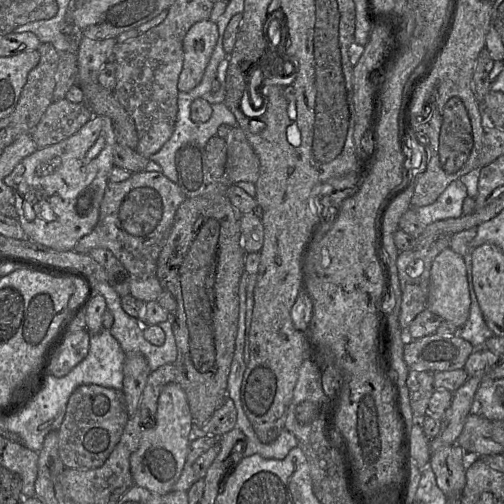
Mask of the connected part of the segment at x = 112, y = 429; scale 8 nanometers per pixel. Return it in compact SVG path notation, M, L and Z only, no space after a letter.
M94 384L77 387L69 397L63 422L58 430L58 454L66 468L94 469L102 466L129 420L124 394Z

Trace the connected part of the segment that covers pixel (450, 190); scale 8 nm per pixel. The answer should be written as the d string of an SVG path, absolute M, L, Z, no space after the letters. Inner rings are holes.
M478 170L470 171L452 181L432 204L414 208L417 216L425 225L439 220L458 218L462 214L462 204L469 196L478 194Z

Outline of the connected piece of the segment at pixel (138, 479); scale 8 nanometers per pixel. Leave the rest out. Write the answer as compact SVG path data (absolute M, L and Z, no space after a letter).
M177 383L166 384L158 398L154 425L143 431L137 449L130 456L134 485L161 495L171 492L187 461L189 444L194 435L195 423L185 391Z

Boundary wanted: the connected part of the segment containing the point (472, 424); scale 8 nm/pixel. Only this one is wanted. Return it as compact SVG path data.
M469 414L456 444L473 457L503 454L503 447L492 438L492 421L479 414Z

